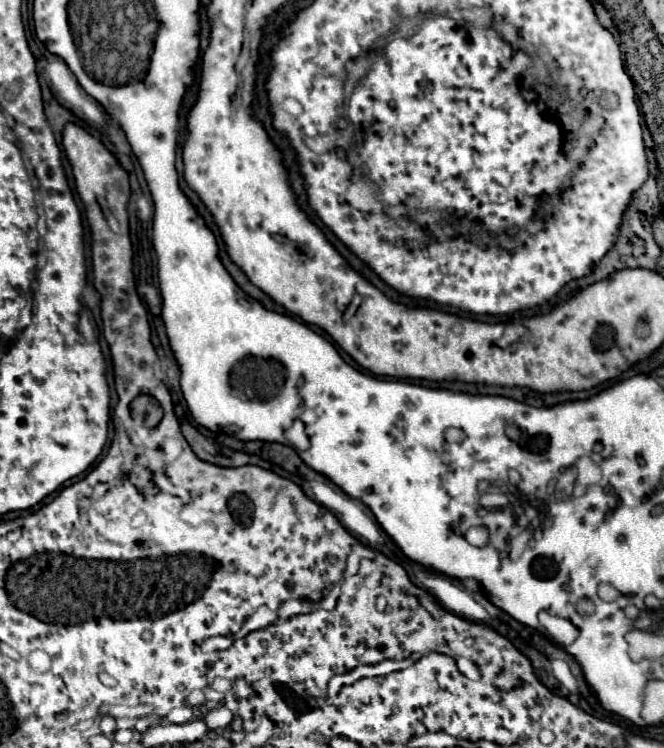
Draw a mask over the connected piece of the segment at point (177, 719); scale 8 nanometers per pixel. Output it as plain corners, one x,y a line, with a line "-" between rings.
183,706
171,710
168,716
173,717
173,724
183,724
190,721
193,717
201,717
201,714
190,706

